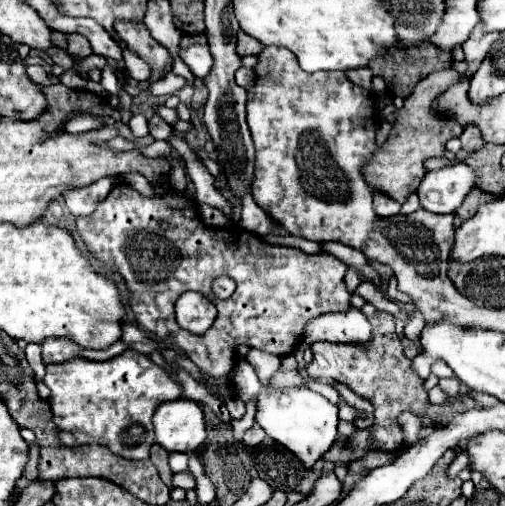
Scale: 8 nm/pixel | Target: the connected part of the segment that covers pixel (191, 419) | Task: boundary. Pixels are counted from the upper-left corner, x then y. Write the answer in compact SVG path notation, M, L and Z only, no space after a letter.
M190 399L162 403L154 413L156 443L166 451L194 453L208 435L202 407Z

